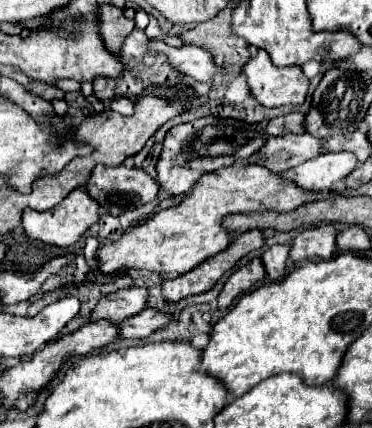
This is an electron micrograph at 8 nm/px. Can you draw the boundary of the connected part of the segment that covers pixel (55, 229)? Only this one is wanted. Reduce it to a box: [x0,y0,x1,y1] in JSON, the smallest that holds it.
[23,186,99,248]

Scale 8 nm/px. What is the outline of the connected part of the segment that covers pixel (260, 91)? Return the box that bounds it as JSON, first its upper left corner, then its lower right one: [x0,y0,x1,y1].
[243,50,309,108]

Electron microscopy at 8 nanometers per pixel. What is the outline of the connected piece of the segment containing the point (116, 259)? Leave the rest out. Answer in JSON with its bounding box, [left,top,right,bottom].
[99,164,317,276]

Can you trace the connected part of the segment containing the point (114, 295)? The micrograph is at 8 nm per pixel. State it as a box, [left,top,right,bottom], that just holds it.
[91,286,147,324]

